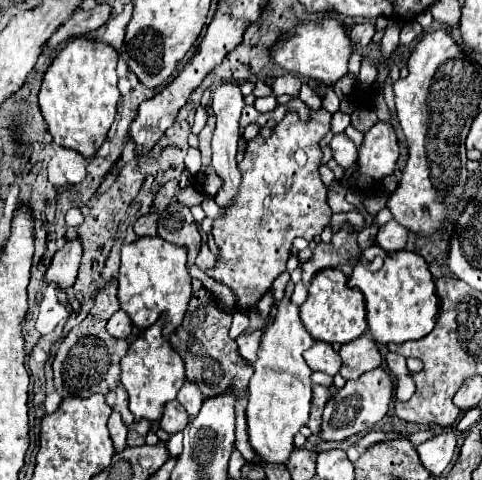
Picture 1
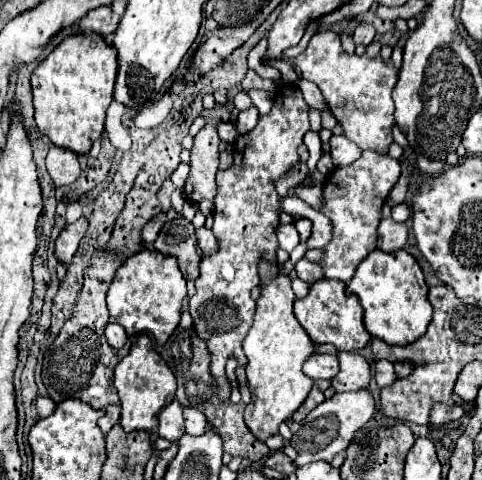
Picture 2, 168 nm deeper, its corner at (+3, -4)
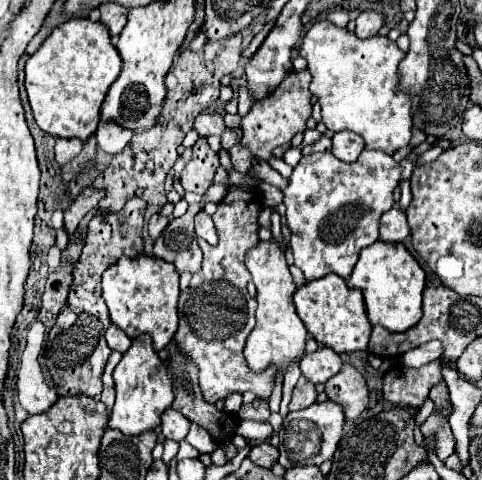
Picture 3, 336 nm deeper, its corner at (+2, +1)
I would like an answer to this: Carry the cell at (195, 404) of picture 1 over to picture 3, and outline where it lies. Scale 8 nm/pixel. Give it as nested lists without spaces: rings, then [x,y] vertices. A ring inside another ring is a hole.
[[[195,422],[191,424],[189,434],[187,434],[185,440],[187,440],[191,446],[195,446],[201,454],[211,454],[211,452],[217,448],[217,444],[213,442],[209,430],[203,430],[201,426],[195,426]]]

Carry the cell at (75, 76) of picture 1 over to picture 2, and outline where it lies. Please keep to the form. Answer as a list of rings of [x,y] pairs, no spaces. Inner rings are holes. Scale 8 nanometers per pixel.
[[[98,33],[68,35],[32,73],[34,119],[54,145],[84,155],[104,131],[106,109],[112,103],[118,55]]]

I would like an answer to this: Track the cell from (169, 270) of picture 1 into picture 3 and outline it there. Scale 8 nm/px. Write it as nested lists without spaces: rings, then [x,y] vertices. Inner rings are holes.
[[[139,254],[137,258],[119,258],[103,274],[103,300],[115,326],[119,326],[129,338],[149,334],[155,350],[161,350],[173,340],[177,330],[179,272],[171,262],[147,254]]]

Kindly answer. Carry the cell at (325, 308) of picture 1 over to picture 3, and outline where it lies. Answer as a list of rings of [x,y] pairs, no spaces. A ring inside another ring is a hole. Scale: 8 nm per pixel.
[[[327,274],[319,280],[311,280],[303,284],[295,292],[295,308],[299,318],[303,320],[309,334],[323,346],[331,346],[337,354],[343,352],[355,352],[365,350],[369,336],[371,336],[371,324],[367,322],[365,314],[365,302],[361,290],[353,290],[345,284],[343,278],[337,274]]]

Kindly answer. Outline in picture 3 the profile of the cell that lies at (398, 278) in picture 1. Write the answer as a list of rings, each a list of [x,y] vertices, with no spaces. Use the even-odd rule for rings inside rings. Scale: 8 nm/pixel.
[[[377,240],[375,244],[363,248],[347,286],[363,292],[367,318],[373,326],[379,324],[389,332],[405,332],[421,320],[425,272],[403,244],[387,244]]]

